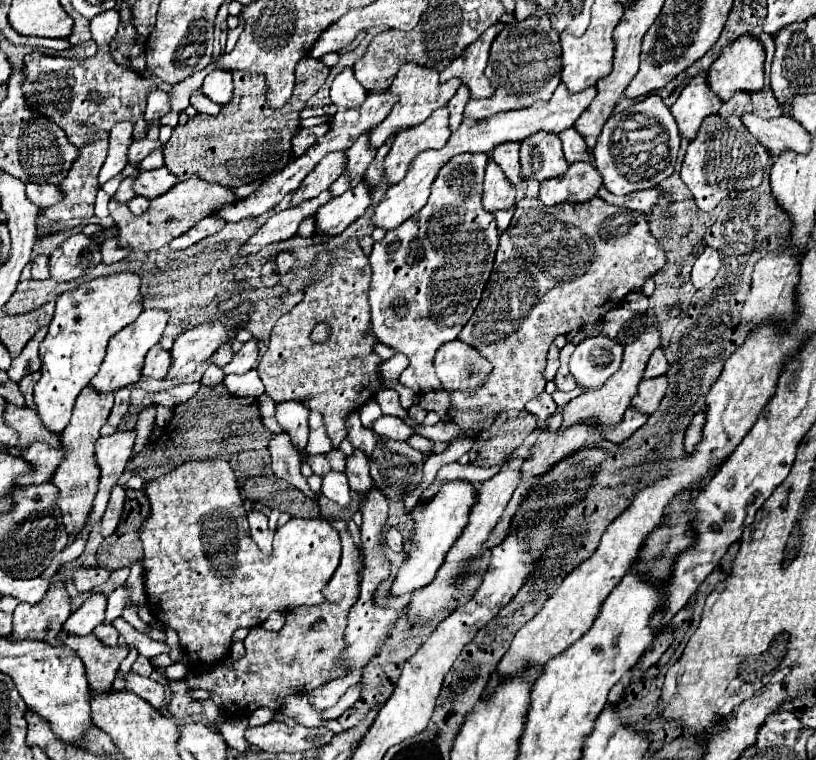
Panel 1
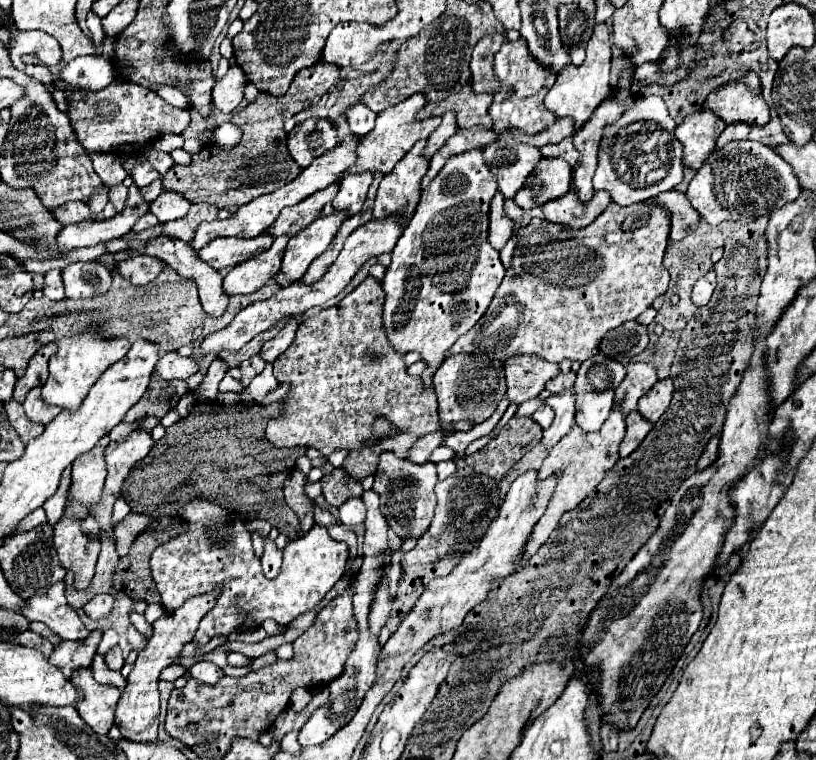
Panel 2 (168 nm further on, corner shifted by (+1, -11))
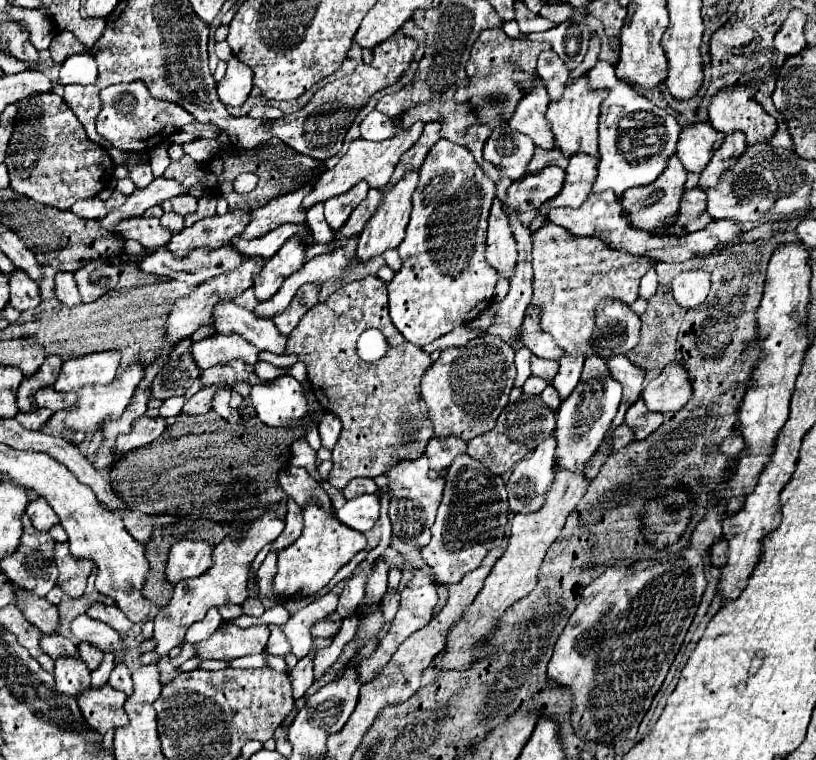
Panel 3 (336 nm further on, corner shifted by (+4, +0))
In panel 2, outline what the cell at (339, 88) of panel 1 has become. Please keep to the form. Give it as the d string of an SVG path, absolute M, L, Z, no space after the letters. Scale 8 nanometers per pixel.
M357 102L353 106L347 106L345 108L345 118L347 118L347 124L351 128L351 132L359 134L359 136L365 136L369 134L373 128L375 128L375 112L369 110L365 104Z

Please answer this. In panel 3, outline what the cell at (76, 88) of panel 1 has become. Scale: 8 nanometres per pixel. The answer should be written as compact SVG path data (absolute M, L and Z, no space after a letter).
M142 81L110 85L106 91L100 93L100 99L102 99L102 111L98 115L96 129L104 139L108 139L116 149L122 151L146 153L160 141L168 139L172 133L182 129L184 125L194 123L194 117L180 105L152 99L150 91Z

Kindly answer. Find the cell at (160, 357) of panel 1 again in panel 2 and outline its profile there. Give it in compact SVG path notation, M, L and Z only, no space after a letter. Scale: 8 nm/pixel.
M167 352L155 364L155 376L163 380L185 380L197 372L197 360L193 356L179 358L175 352Z

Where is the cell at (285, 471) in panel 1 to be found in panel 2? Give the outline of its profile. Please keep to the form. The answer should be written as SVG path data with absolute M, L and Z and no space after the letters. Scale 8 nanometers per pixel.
M291 470L289 478L283 484L285 502L295 510L301 520L301 534L305 534L313 524L313 500L305 494L305 474L299 470Z

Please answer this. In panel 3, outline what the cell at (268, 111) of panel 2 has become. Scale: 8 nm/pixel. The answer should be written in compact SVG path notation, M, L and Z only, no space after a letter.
M274 139L270 143L266 143L262 149L256 151L234 151L234 153L220 153L214 161L206 163L202 169L197 166L196 162L185 155L178 161L173 161L170 167L164 171L166 179L176 179L182 181L182 185L190 185L194 187L196 183L204 183L210 189L222 191L222 193L232 193L232 181L236 179L236 175L244 173L244 171L252 171L258 177L258 187L242 197L228 197L230 209L258 209L262 205L266 205L270 199L292 193L304 185L312 185L314 179L318 179L324 173L326 167L320 167L320 161L316 161L314 157L306 157L296 153L294 149L290 149L288 145L282 145L282 141Z

